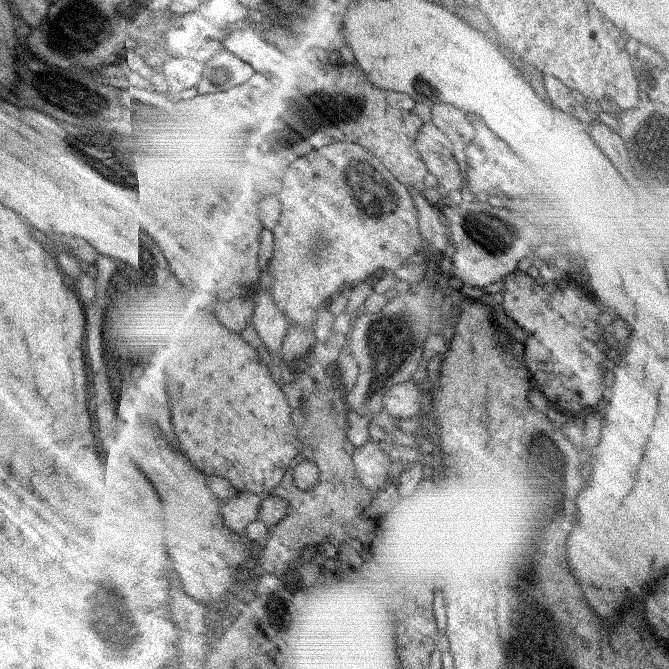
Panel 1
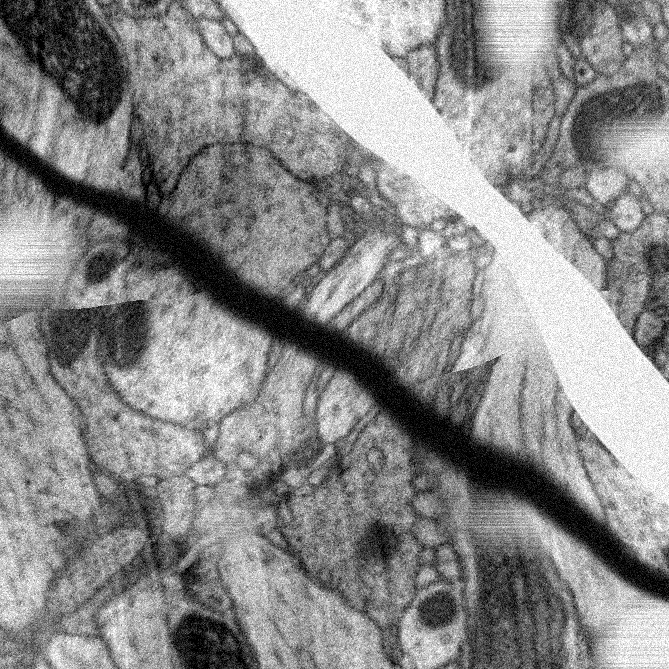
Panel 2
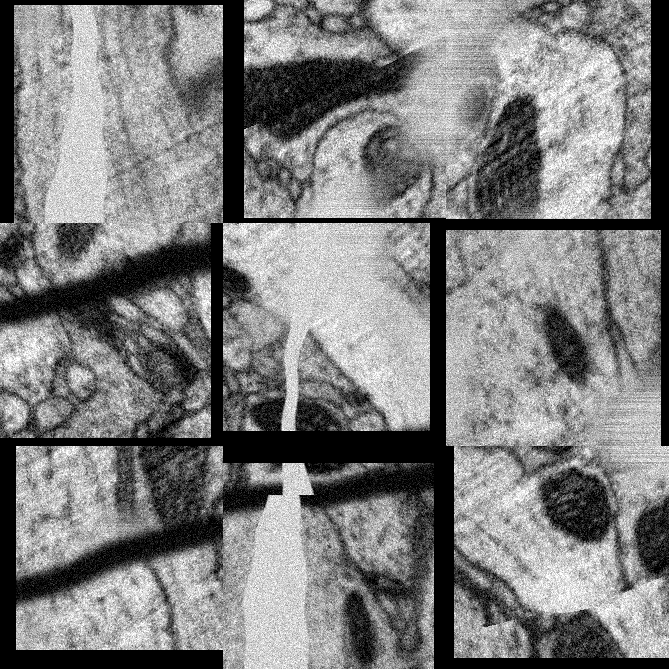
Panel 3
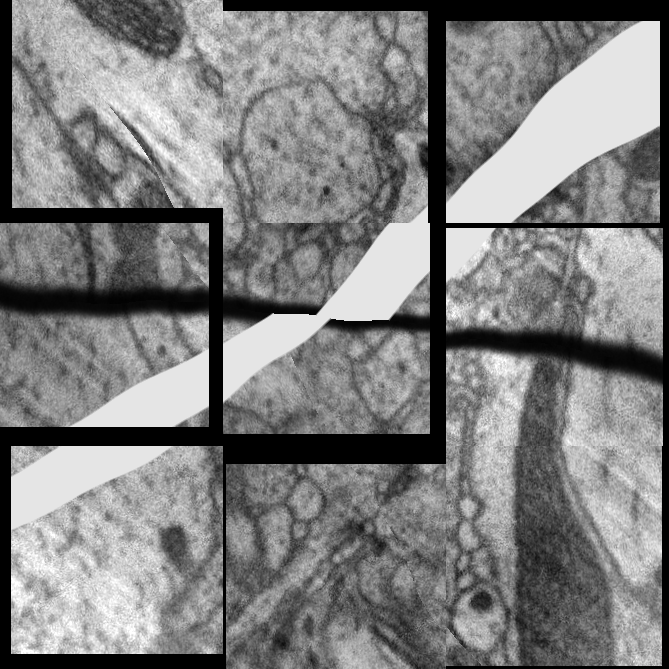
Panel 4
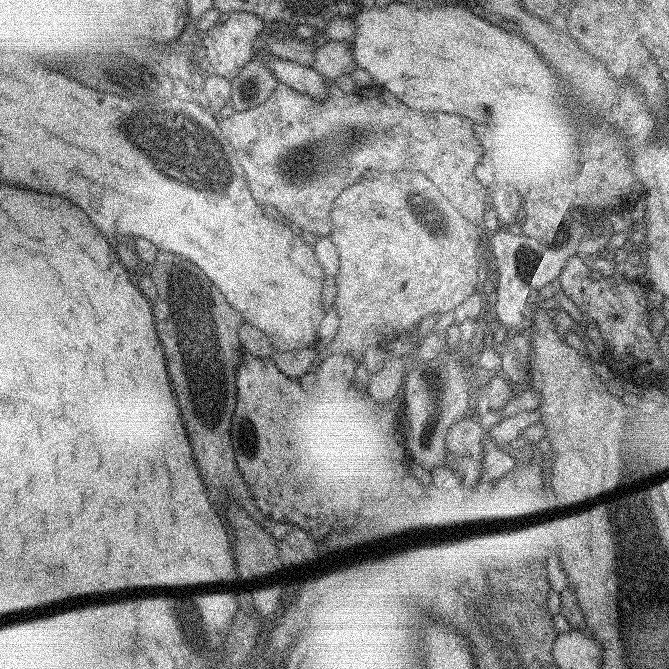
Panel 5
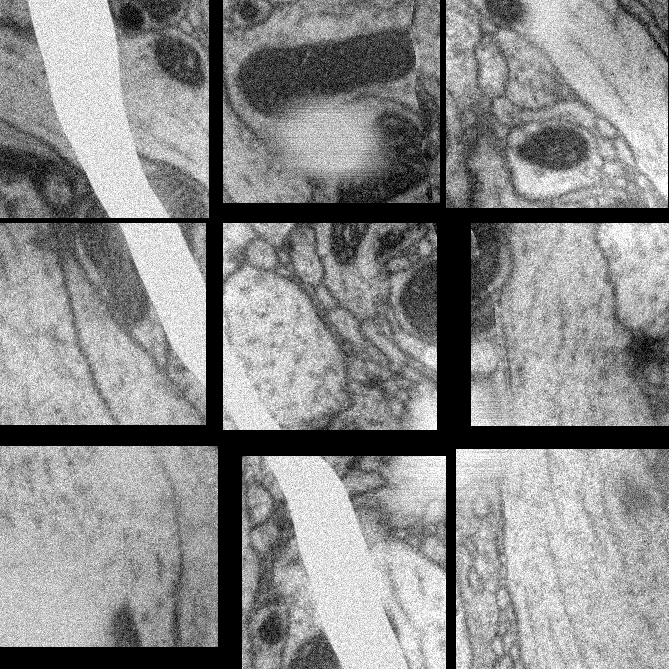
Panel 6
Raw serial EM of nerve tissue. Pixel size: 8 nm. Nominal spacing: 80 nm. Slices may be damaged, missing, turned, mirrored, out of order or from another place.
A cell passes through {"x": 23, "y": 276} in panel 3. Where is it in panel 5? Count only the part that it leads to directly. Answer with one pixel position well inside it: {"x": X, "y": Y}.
{"x": 337, "y": 375}

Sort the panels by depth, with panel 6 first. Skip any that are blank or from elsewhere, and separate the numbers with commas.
6, 3, 1, 5, 4, 2

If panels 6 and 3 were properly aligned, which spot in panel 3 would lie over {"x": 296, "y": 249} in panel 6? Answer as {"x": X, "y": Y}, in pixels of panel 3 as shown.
{"x": 14, "y": 258}

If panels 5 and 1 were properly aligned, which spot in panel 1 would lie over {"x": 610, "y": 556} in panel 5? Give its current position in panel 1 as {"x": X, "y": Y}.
{"x": 497, "y": 611}

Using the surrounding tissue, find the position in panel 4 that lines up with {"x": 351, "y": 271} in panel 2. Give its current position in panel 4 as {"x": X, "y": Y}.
{"x": 407, "y": 210}

